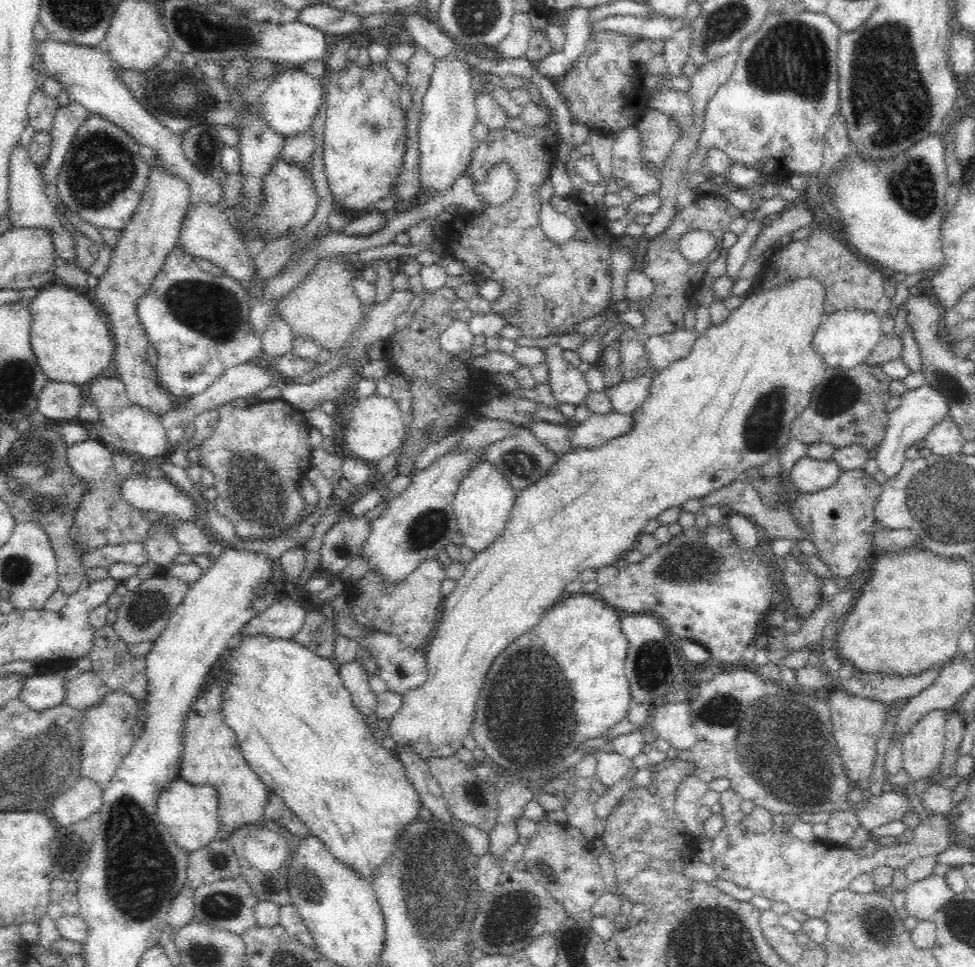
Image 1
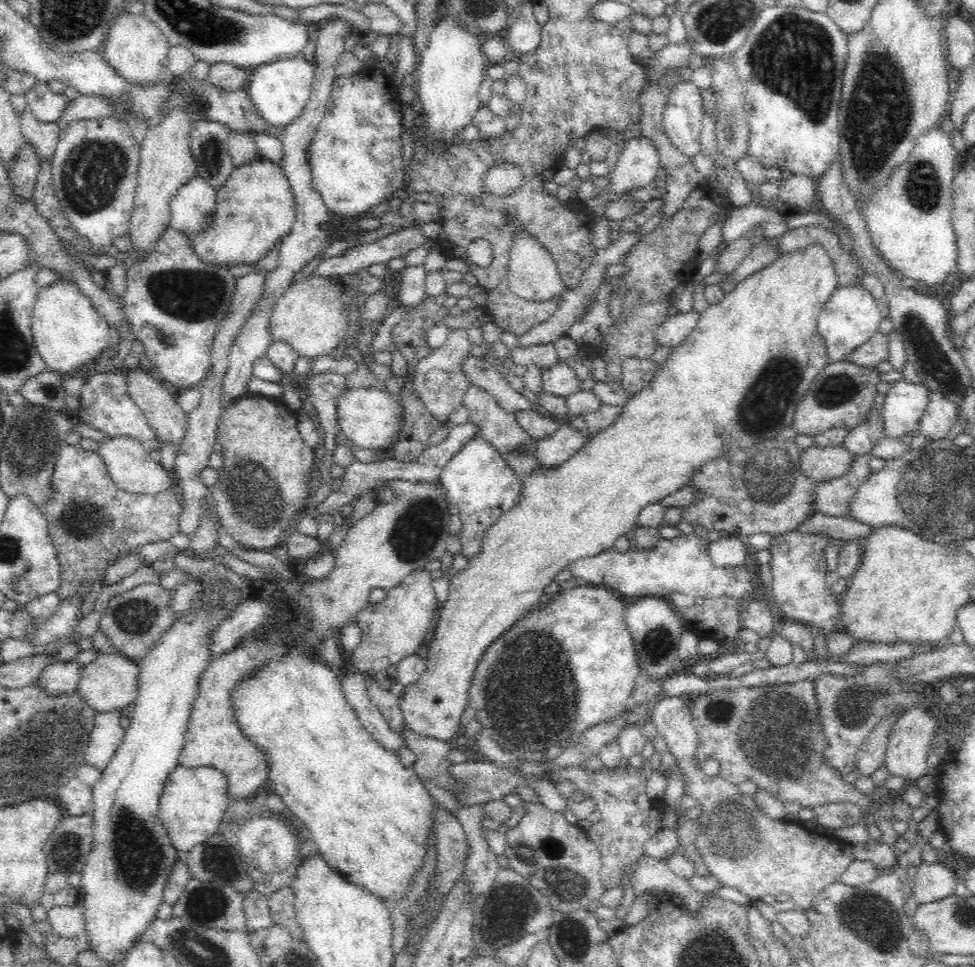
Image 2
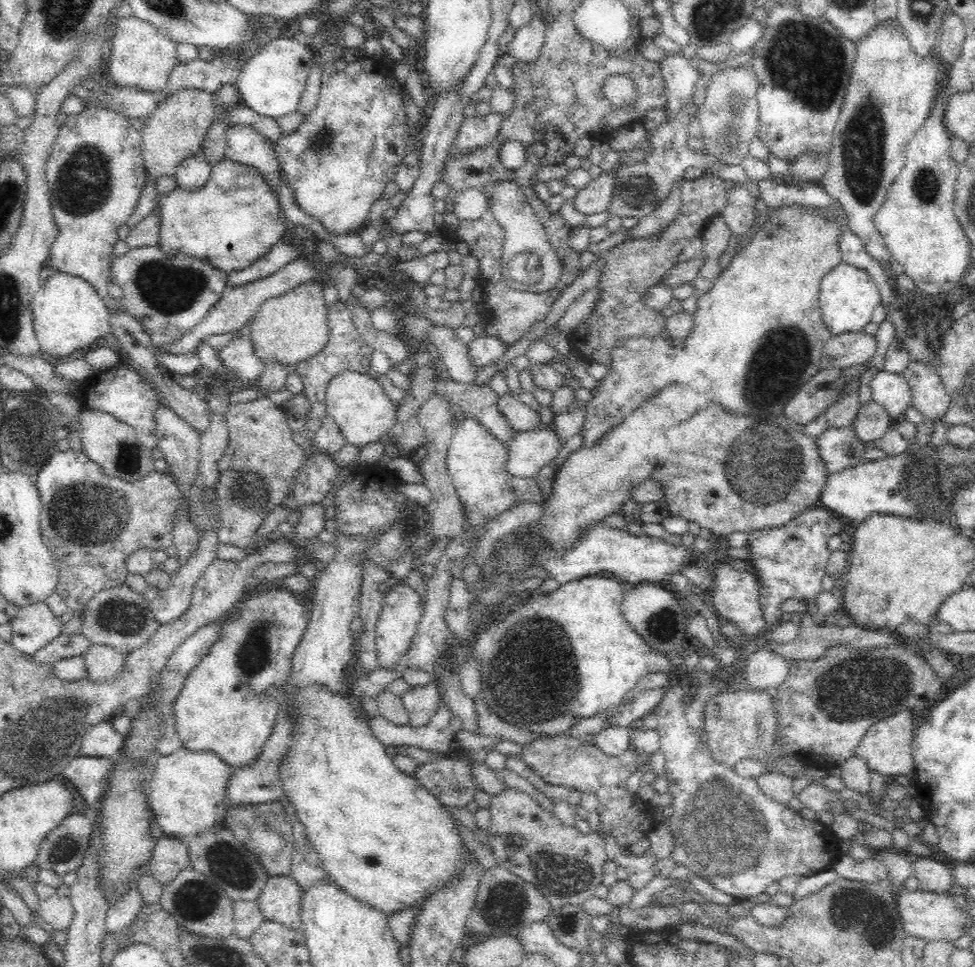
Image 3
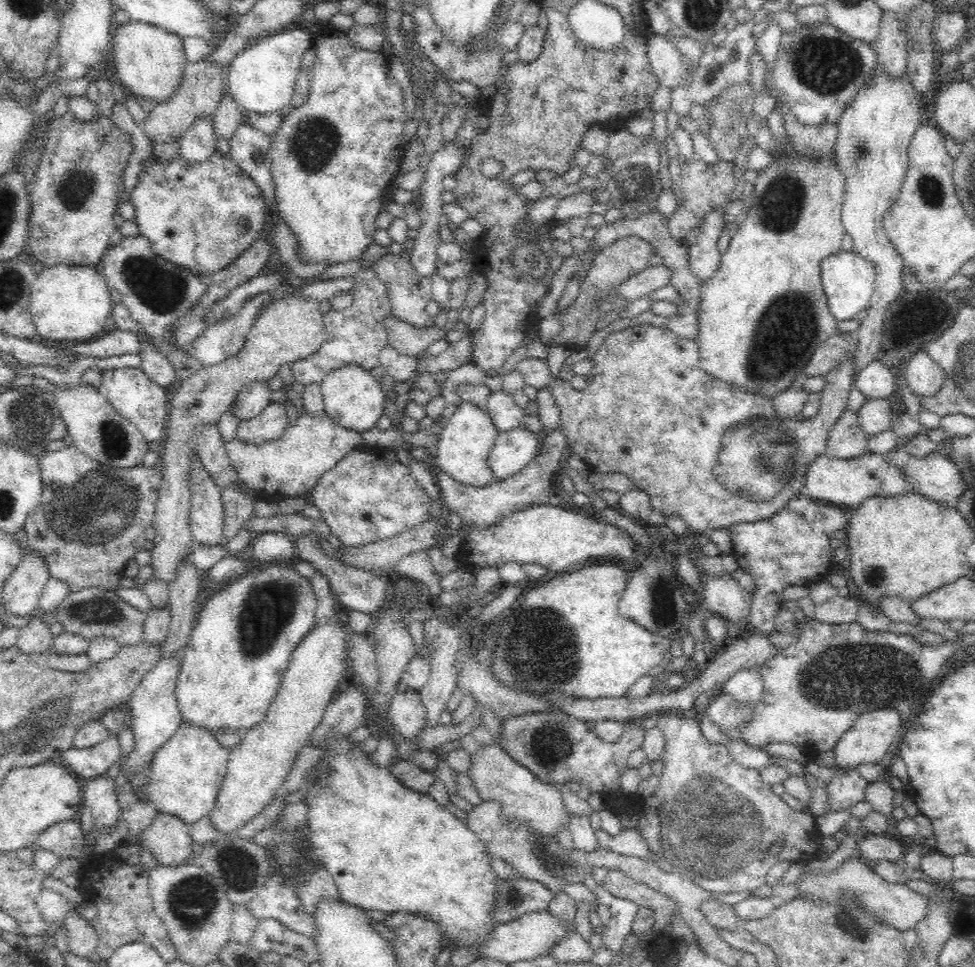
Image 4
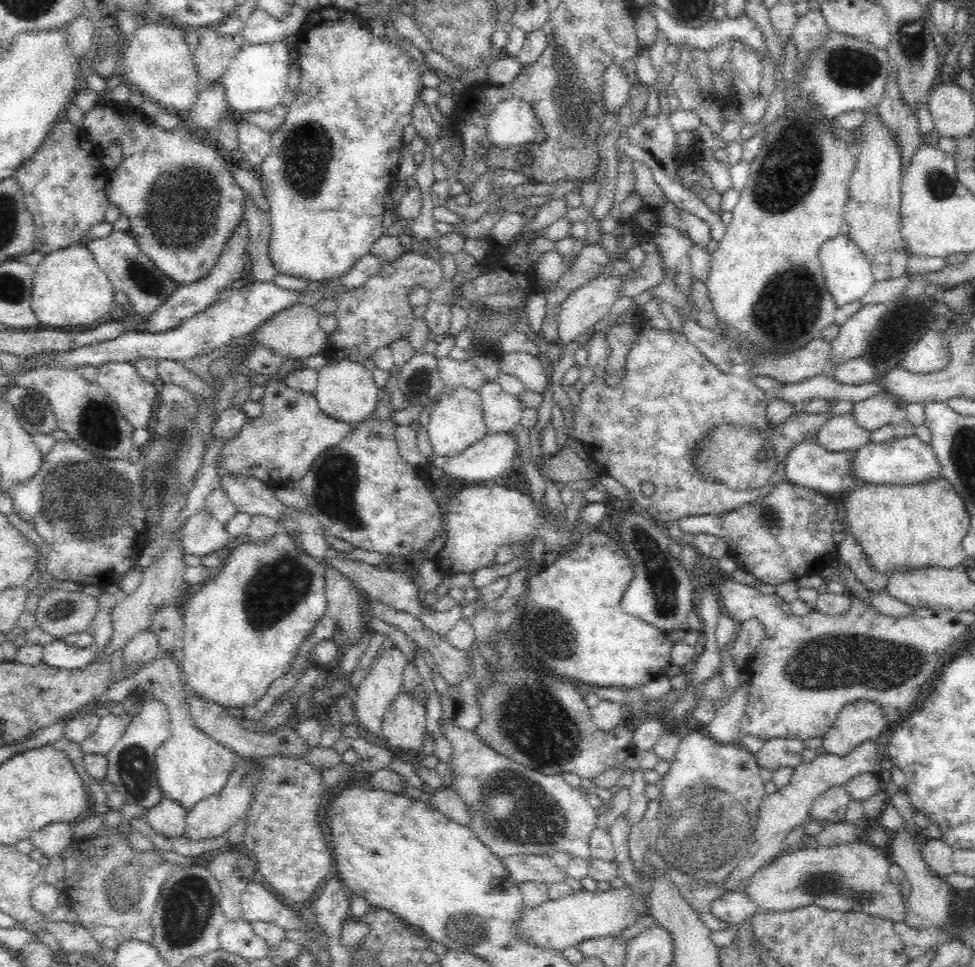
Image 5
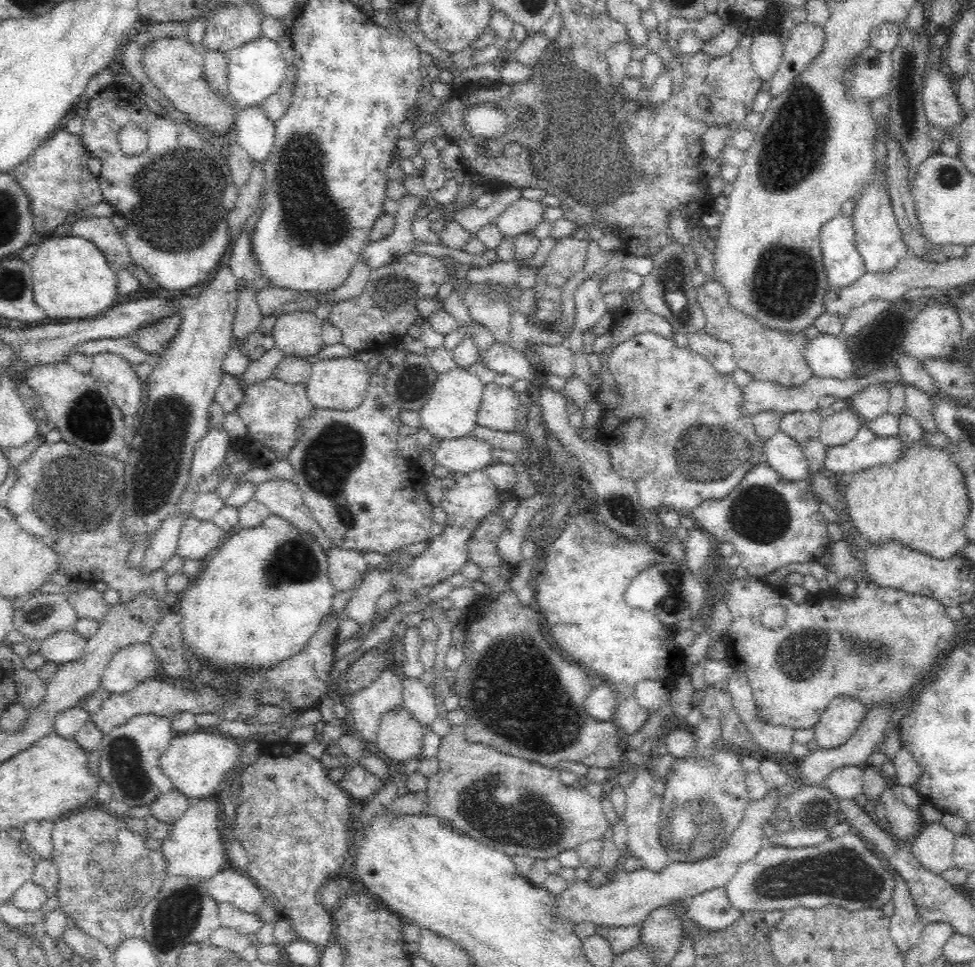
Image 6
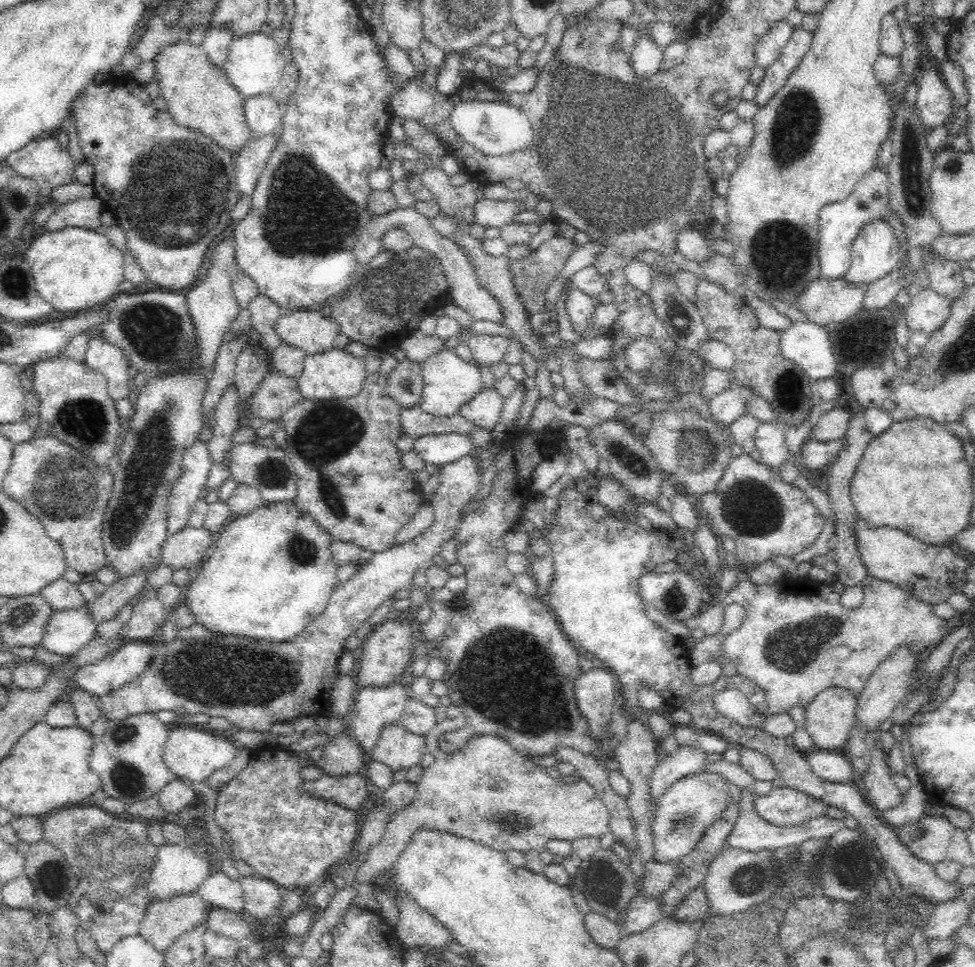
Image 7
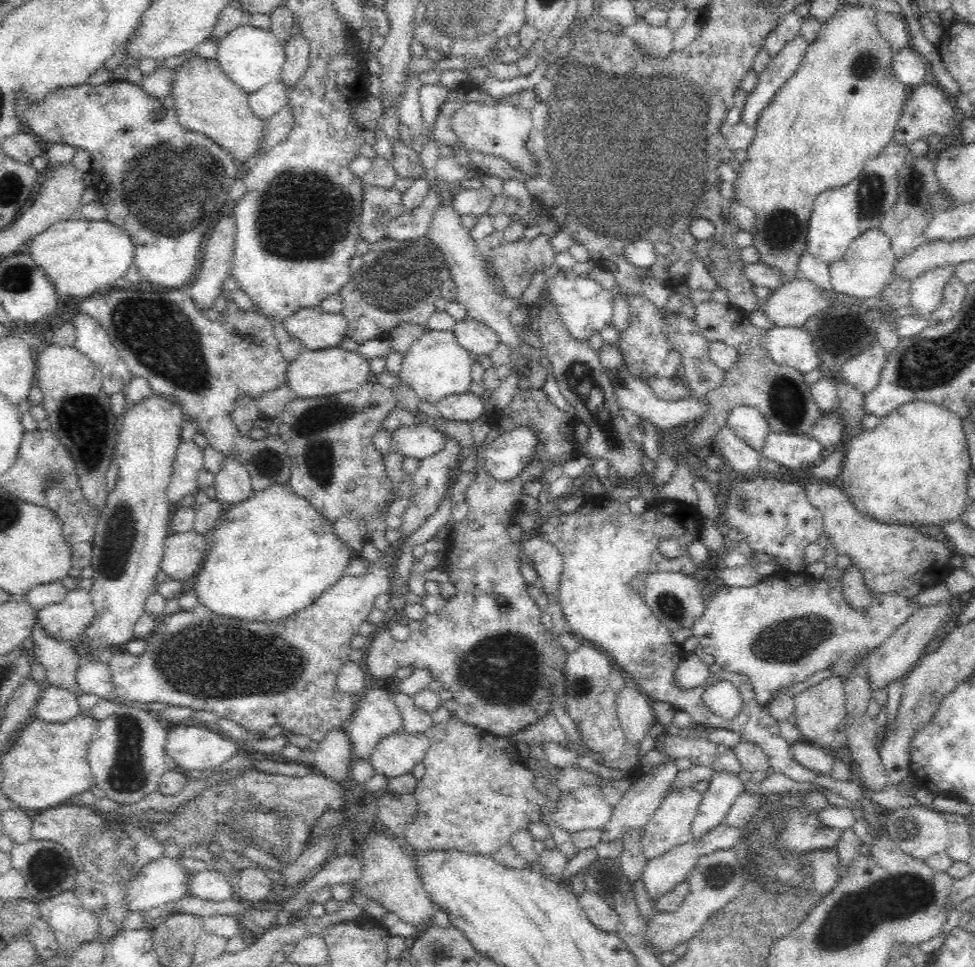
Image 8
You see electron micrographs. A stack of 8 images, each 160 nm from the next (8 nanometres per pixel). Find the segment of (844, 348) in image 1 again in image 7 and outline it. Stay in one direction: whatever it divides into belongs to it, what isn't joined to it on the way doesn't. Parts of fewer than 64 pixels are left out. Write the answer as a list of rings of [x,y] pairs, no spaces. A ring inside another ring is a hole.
[[[872,167],[855,186],[852,194],[842,202],[828,204],[824,206],[819,214],[819,261],[821,276],[827,279],[838,279],[848,274],[852,268],[851,248],[854,239],[858,236],[859,230],[870,220],[885,216],[889,208],[888,175],[887,171],[880,171]]]

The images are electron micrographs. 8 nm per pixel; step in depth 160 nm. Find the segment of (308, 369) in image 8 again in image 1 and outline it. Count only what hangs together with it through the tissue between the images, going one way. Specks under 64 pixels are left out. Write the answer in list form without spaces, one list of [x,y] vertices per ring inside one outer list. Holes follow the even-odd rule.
[[[376,394],[362,397],[355,403],[351,416],[341,428],[340,442],[354,458],[374,469],[387,456],[400,454],[407,436],[407,423],[408,420],[392,397],[380,397]]]

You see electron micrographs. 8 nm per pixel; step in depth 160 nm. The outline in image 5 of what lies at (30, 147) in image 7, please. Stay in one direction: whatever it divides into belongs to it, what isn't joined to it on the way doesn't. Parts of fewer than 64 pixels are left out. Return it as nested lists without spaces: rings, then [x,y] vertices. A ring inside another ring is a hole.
[[[62,116],[52,128],[50,134],[40,148],[14,173],[16,182],[25,194],[28,210],[35,224],[35,240],[33,251],[43,255],[64,247],[84,245],[90,240],[88,232],[92,226],[105,221],[106,210],[110,201],[106,194],[109,181],[109,170],[101,159],[104,157],[104,147],[92,144],[85,134],[84,127],[72,124],[67,116]]]

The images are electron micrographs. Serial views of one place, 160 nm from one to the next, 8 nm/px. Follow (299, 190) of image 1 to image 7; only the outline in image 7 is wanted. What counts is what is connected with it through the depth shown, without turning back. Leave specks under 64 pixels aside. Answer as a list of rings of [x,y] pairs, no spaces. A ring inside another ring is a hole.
[[[120,77],[116,82],[108,80],[101,85],[90,83],[72,103],[70,111],[76,117],[81,150],[95,168],[92,185],[96,198],[101,200],[104,210],[112,214],[122,227],[127,238],[126,248],[146,274],[148,284],[158,284],[170,290],[193,286],[198,277],[198,266],[201,267],[204,262],[204,252],[188,252],[190,258],[178,260],[174,256],[182,252],[156,252],[156,246],[172,248],[198,240],[216,244],[224,238],[230,224],[228,214],[239,200],[234,188],[235,156],[204,134],[178,125],[167,110],[158,111],[154,101],[144,92],[142,84],[130,77]]]

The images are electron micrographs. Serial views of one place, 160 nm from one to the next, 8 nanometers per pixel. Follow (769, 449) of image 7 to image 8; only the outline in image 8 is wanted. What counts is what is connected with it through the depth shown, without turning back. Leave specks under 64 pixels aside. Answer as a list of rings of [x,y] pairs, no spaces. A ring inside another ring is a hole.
[[[746,405],[737,406],[729,412],[726,423],[761,456],[761,450],[772,430],[758,409]]]

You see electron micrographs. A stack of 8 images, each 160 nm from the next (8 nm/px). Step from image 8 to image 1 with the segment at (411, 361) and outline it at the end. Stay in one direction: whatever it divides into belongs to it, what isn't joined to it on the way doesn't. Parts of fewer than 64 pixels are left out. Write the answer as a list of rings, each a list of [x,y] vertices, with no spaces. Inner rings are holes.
[[[487,461],[480,463],[476,470],[472,470],[468,478],[460,484],[453,501],[457,527],[464,539],[463,548],[474,551],[476,554],[483,552],[496,542],[496,538],[499,538],[506,528],[516,498],[517,495],[510,487],[508,480],[503,478]]]

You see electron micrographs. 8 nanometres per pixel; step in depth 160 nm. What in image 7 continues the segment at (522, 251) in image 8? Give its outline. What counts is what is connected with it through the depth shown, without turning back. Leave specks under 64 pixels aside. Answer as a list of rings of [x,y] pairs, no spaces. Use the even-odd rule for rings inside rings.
[[[554,236],[542,246],[532,250],[532,252],[523,259],[512,261],[512,277],[515,291],[519,294],[519,299],[529,315],[542,312],[546,304],[545,292],[550,285],[560,276],[562,268],[566,266],[568,258],[578,248],[574,239],[567,237]]]

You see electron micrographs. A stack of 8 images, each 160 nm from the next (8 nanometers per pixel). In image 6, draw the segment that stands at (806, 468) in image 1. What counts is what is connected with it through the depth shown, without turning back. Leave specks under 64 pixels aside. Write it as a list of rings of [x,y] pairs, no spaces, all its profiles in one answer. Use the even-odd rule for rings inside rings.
[[[850,407],[823,417],[819,439],[827,449],[844,446],[856,438],[857,432],[864,427],[863,421]]]

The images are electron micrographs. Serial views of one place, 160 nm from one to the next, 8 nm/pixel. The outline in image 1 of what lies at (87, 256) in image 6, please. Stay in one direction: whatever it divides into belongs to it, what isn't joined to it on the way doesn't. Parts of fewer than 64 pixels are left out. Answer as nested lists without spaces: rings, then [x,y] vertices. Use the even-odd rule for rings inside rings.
[[[54,285],[40,289],[29,301],[28,309],[31,349],[50,382],[80,386],[104,377],[102,374],[113,361],[115,348],[107,318],[96,308],[91,295],[66,285]]]

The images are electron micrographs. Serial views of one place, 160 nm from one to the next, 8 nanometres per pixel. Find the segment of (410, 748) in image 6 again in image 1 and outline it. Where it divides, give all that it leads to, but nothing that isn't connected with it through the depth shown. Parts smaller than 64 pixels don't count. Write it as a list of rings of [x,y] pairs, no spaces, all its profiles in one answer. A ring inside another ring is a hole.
[[[812,278],[794,279],[779,287],[774,287],[772,290],[753,293],[753,295],[751,292],[746,295],[740,307],[732,311],[722,324],[718,326],[711,324],[708,331],[697,337],[693,349],[686,358],[672,363],[652,379],[648,398],[632,414],[632,430],[629,430],[625,435],[605,442],[602,446],[578,449],[576,452],[565,454],[557,460],[554,468],[540,482],[528,486],[522,494],[517,496],[504,532],[486,550],[474,554],[472,560],[466,562],[467,567],[464,575],[457,580],[455,589],[445,598],[442,620],[438,624],[434,638],[425,647],[426,682],[404,694],[401,707],[389,720],[388,738],[396,745],[396,749],[412,748],[412,751],[424,763],[428,764],[430,759],[454,758],[458,751],[464,748],[464,738],[471,732],[476,705],[486,675],[496,660],[496,656],[500,656],[512,642],[516,642],[540,623],[542,616],[566,596],[564,589],[567,584],[579,578],[584,570],[597,572],[606,565],[616,564],[618,559],[625,557],[629,551],[635,549],[638,538],[644,534],[646,523],[652,518],[658,519],[664,511],[676,507],[682,508],[689,500],[704,498],[708,494],[714,494],[722,488],[736,484],[736,481],[744,480],[750,470],[768,463],[783,451],[791,439],[791,426],[794,418],[808,406],[815,386],[822,380],[823,374],[828,369],[820,355],[816,355],[811,345],[813,334],[820,326],[824,316],[822,302],[824,302],[824,283]]]

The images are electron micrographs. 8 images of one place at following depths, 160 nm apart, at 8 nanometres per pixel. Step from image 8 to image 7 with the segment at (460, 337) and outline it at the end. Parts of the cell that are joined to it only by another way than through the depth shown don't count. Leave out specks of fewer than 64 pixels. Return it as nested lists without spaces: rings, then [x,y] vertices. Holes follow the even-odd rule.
[[[473,335],[468,340],[472,362],[478,366],[496,366],[504,360],[508,337],[505,335]]]

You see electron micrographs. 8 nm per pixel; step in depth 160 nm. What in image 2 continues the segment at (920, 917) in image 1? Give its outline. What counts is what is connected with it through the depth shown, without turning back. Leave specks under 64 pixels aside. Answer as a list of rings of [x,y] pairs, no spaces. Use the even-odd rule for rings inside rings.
[[[926,856],[914,873],[913,896],[918,907],[952,895],[958,880],[958,875],[946,865],[942,862],[929,864]]]

